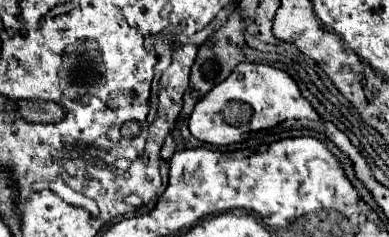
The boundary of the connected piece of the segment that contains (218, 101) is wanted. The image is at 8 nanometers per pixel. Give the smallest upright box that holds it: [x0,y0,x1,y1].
[190,62,318,146]

